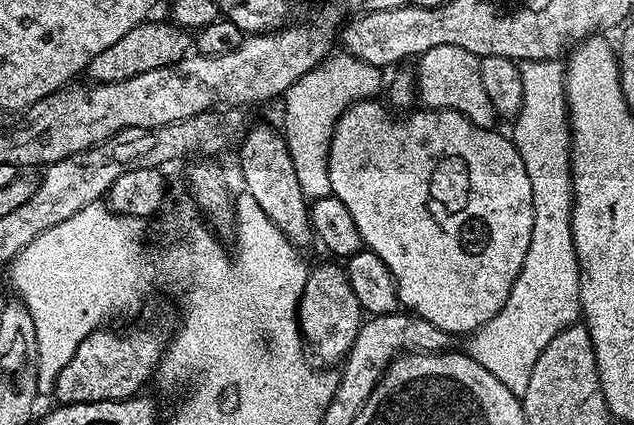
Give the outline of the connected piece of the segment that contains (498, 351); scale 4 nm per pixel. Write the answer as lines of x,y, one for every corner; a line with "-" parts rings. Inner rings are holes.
528,60
520,67
519,72
521,88
527,88
527,92
524,94
527,104
521,104
518,115
513,120
513,123
518,126
519,132
509,132
509,135
519,136
519,140
515,143
515,149
517,154
521,154
521,162
525,162
525,171
529,174
529,186
533,186
533,238
529,242
529,254
525,254
521,274
517,278
517,282
513,282
513,290
509,290
509,298
505,298
505,306
501,306
501,310
497,310
497,314
493,318
489,318
489,322
485,322
485,326
481,326
476,332
470,333
468,340
471,341
465,345
465,348
477,363
485,366
485,370
489,370
493,374
493,378
503,382
509,390
513,390
515,396
521,398
525,394
525,389
529,387
529,377
533,374
533,366
537,366
537,358
541,358
541,350
545,350
545,346
549,346
549,342
553,342
553,338
557,338
557,334
561,330
565,330
570,324
576,323
580,319
581,309
579,307
579,263
571,233
571,126
567,110
565,68
559,60

